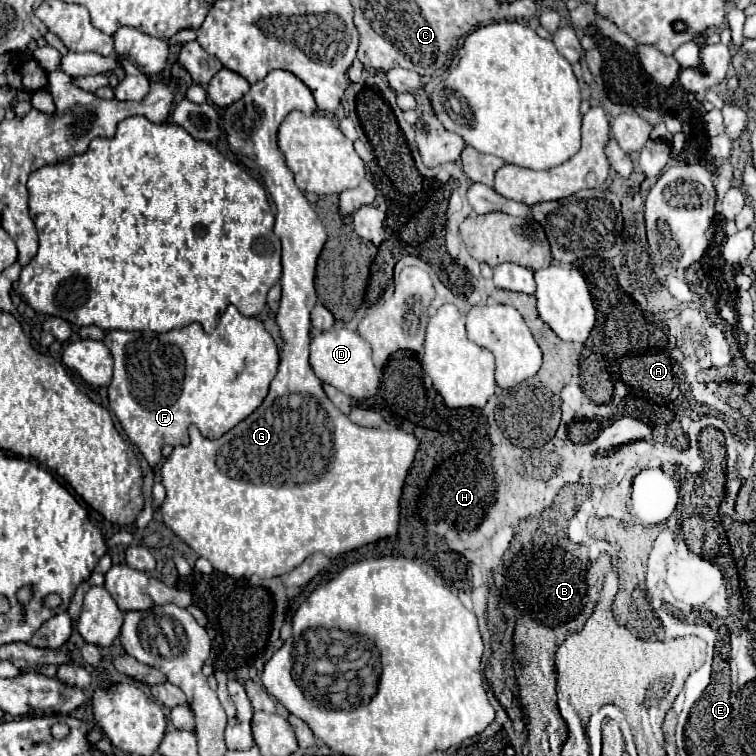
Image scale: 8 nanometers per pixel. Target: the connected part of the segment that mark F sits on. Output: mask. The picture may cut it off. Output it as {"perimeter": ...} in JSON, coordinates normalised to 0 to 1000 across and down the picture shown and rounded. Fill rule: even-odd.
{"perimeter":[[[302,403],[280,440],[272,440],[265,427],[251,427],[220,440],[140,438],[138,454],[151,470],[151,496],[143,509],[143,538],[198,618],[212,610],[212,594],[217,586],[228,591],[249,586],[251,560],[259,560],[270,578],[288,581],[336,546],[354,522],[357,504],[365,499],[370,480],[368,459],[360,443],[349,435],[349,427],[339,419],[320,417],[310,403]]]}

